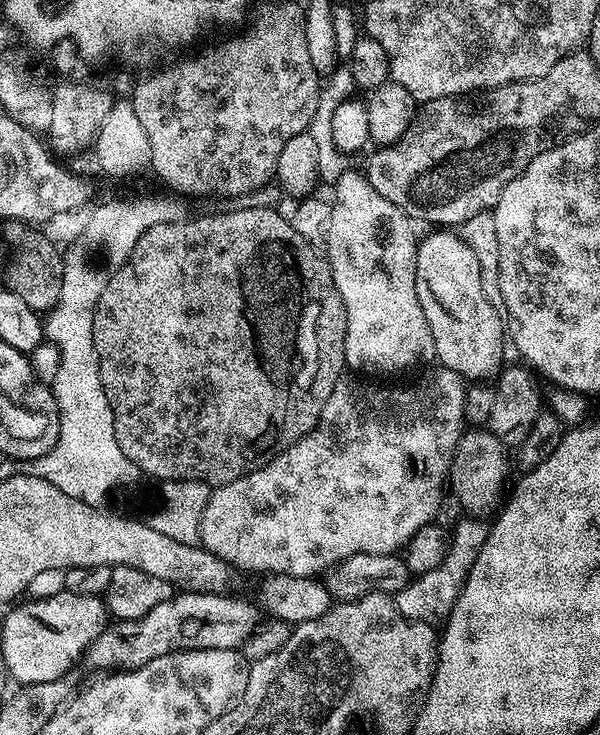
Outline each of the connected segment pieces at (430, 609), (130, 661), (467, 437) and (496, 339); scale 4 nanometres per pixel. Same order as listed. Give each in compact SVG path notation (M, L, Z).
M468 522L472 524L460 524L450 532L450 543L447 545L447 553L444 561L437 569L429 573L422 573L409 579L406 587L401 592L395 593L394 603L398 611L415 624L443 625L448 615L454 610L458 602L458 594L478 558L480 548L488 539L489 525L484 522Z
M181 591L166 602L158 602L158 606L154 606L154 610L150 610L150 614L142 620L109 623L88 647L86 661L92 668L135 670L171 652L195 652L205 648L239 649L259 629L262 612L255 601L244 602L232 595Z
M473 427L465 431L456 447L456 456L452 459L450 488L456 491L456 500L469 512L469 517L484 518L487 512L495 513L501 507L506 496L504 483L508 480L508 460L504 457L506 446L492 431L483 427Z
M432 230L416 245L418 302L434 338L436 360L468 382L492 382L505 367L501 313L490 306L480 263L471 247L448 230Z

